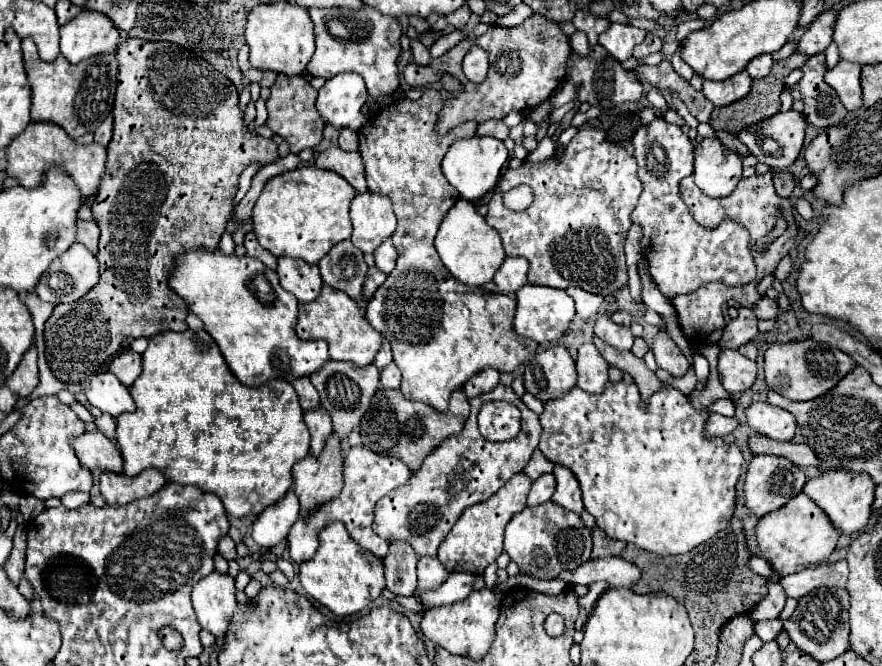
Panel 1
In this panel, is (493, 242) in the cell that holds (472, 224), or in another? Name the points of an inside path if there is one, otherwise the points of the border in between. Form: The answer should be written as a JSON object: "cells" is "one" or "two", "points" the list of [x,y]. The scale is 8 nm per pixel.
{"cells":"one","points":[[480,235]]}

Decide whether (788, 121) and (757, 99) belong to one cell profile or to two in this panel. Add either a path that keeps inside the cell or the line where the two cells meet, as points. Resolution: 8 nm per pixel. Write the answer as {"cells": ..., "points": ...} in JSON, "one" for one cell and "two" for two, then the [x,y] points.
{"cells":"two","points":[[737,137],[741,131],[774,116],[774,114],[780,111]]}

